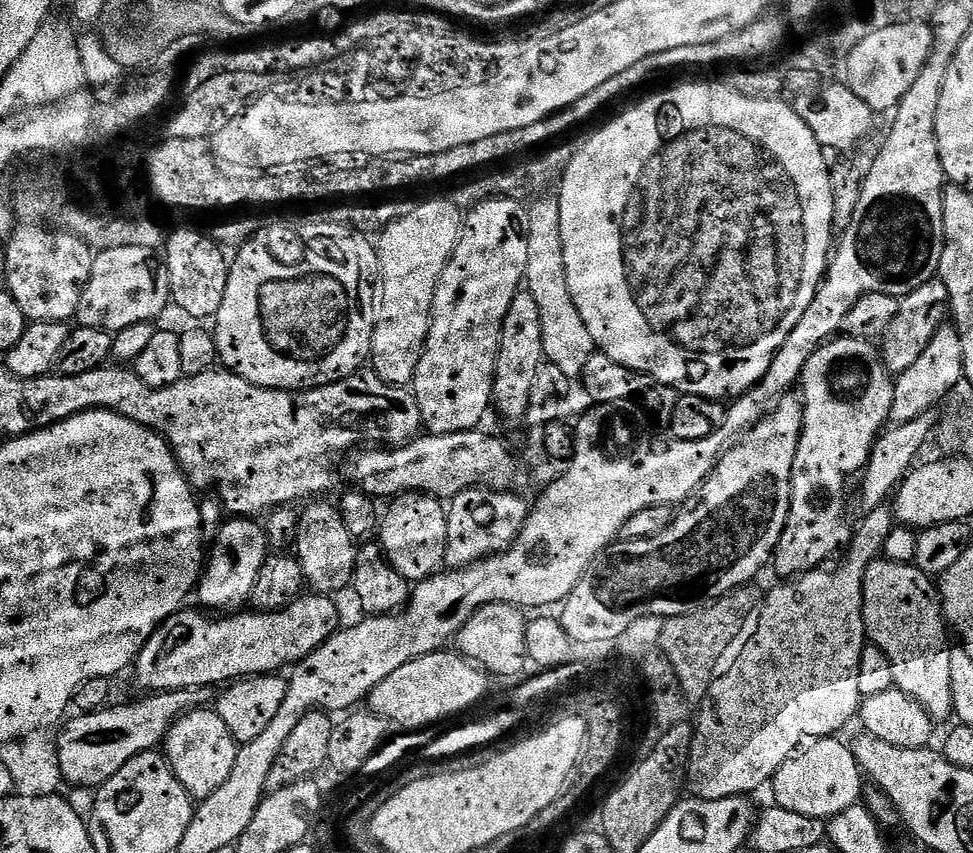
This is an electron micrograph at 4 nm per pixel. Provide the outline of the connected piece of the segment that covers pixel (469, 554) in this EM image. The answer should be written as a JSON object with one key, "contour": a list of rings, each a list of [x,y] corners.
{"contour":[[[471,488],[452,497],[446,508],[448,514],[448,552],[444,556],[444,564],[449,569],[465,568],[474,562],[486,559],[487,556],[497,556],[498,553],[505,552],[516,541],[530,511],[529,501],[524,501],[522,497],[515,496],[516,494],[512,490],[496,492],[493,488]]]}

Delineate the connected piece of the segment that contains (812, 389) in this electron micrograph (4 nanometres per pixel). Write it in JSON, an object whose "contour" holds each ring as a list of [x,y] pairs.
{"contour":[[[837,335],[835,338],[821,344],[819,350],[810,358],[810,362],[806,362],[806,366],[802,370],[798,381],[799,387],[804,387],[802,391],[802,403],[804,405],[804,429],[800,435],[798,444],[798,454],[794,458],[794,470],[792,471],[792,489],[790,490],[790,514],[786,526],[782,530],[782,538],[778,538],[778,546],[774,553],[774,568],[776,564],[776,572],[780,578],[795,578],[797,576],[805,576],[807,572],[814,571],[815,568],[827,565],[828,560],[836,551],[847,549],[852,543],[854,535],[853,521],[848,521],[848,500],[844,497],[844,491],[848,488],[848,479],[852,475],[863,473],[868,467],[868,459],[872,456],[872,447],[876,445],[878,437],[885,431],[886,425],[889,423],[888,415],[890,414],[890,406],[894,402],[894,376],[889,372],[888,367],[884,364],[884,357],[881,349],[877,347],[871,340],[863,340],[862,338],[854,338],[853,336]]]}

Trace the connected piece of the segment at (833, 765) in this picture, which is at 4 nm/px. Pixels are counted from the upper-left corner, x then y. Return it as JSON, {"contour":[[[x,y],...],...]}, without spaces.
{"contour":[[[840,738],[813,740],[803,750],[787,760],[770,781],[775,807],[794,810],[794,814],[810,814],[810,818],[827,821],[842,814],[858,803],[862,796],[860,788],[862,773],[851,747]]]}

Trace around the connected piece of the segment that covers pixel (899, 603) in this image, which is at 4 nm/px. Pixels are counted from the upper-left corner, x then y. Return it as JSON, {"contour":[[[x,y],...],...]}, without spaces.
{"contour":[[[886,559],[872,560],[864,579],[864,630],[867,639],[890,658],[894,682],[901,692],[917,700],[940,722],[953,715],[950,654],[950,628],[940,605],[940,593],[933,577],[916,567]]]}

